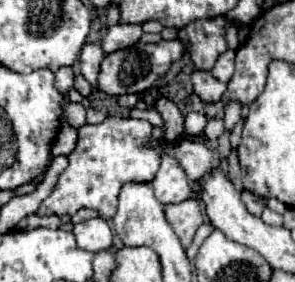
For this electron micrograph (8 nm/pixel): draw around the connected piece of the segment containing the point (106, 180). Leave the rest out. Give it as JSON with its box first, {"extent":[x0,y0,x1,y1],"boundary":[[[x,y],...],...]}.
{"extent":[38,116,160,220],"boundary":[[[108,116],[100,124],[86,124],[78,130],[78,144],[68,156],[70,166],[38,210],[40,216],[74,216],[80,208],[92,208],[108,220],[116,214],[118,194],[126,182],[150,182],[160,166],[160,154],[150,146],[152,126],[146,120]]]}

